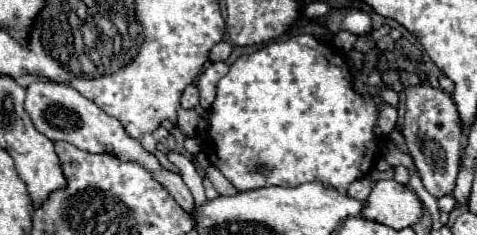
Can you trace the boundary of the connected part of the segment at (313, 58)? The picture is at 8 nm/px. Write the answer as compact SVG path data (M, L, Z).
M297 35L289 41L269 43L251 55L239 57L219 81L217 97L211 105L205 155L239 191L271 185L297 187L301 183L321 181L345 193L355 179L365 177L375 167L381 155L377 149L379 141L373 133L379 103L397 107L399 95L385 85L379 97L363 97L355 93L351 71L343 55L321 45L311 35Z

